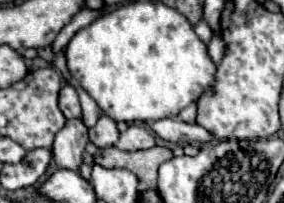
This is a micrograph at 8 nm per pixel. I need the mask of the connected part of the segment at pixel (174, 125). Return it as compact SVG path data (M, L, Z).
M174 117L158 119L158 121L150 123L150 129L156 135L160 135L162 139L166 139L170 143L178 143L178 145L198 145L200 147L200 143L208 143L212 139L212 135L206 133L206 129L202 129L200 125L182 123Z

